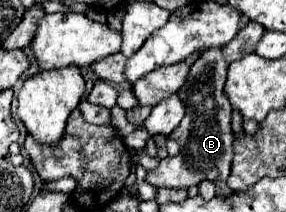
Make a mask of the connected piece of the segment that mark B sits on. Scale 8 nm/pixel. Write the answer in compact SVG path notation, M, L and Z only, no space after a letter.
M248 22L240 34L228 42L228 46L222 46L220 50L206 50L190 68L188 82L180 88L180 98L184 98L186 104L186 116L180 122L180 126L170 134L180 144L180 152L176 156L168 156L158 162L154 170L146 172L146 182L156 188L190 188L198 186L202 180L212 180L216 184L216 192L220 196L228 196L230 188L226 184L226 178L230 176L230 166L234 158L234 134L230 128L232 120L232 106L228 98L224 98L224 78L222 78L222 60L226 64L238 60L238 56L252 54L264 36L264 26L258 22Z

